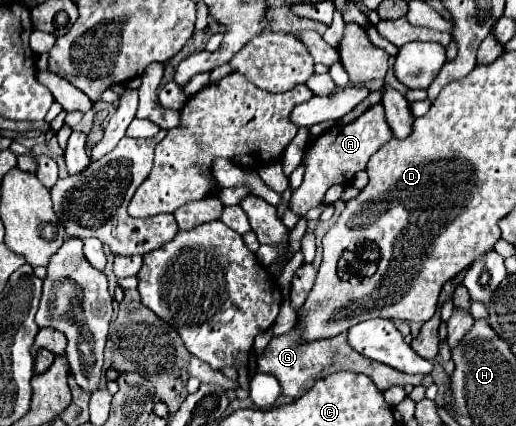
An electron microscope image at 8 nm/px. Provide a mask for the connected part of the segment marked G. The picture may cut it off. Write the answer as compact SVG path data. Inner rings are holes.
M292 328L290 332L282 334L282 336L274 336L270 340L270 344L266 346L266 350L262 354L258 354L256 362L258 362L258 366L256 366L258 372L274 374L280 380L282 394L288 396L288 398L300 398L304 392L308 392L314 386L314 382L318 378L326 378L326 376L330 376L334 372L340 372L340 370L350 370L350 372L360 372L360 374L370 376L380 392L388 390L394 384L418 386L422 382L422 378L424 378L424 376L418 376L418 374L408 376L404 372L398 372L398 370L388 368L388 366L384 366L380 362L374 362L374 360L368 360L366 356L356 354L354 348L348 344L346 332L336 336L336 338L306 342L306 340L302 340L302 332L298 328Z

